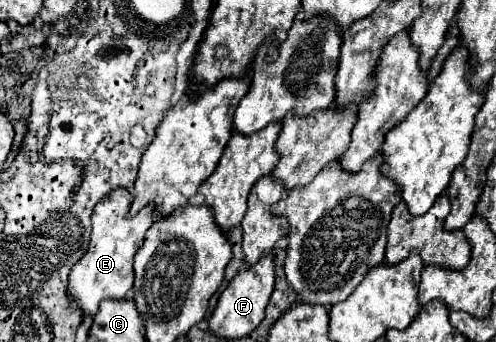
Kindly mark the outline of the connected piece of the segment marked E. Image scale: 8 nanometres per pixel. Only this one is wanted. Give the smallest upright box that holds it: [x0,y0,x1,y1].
[69,187,153,317]

